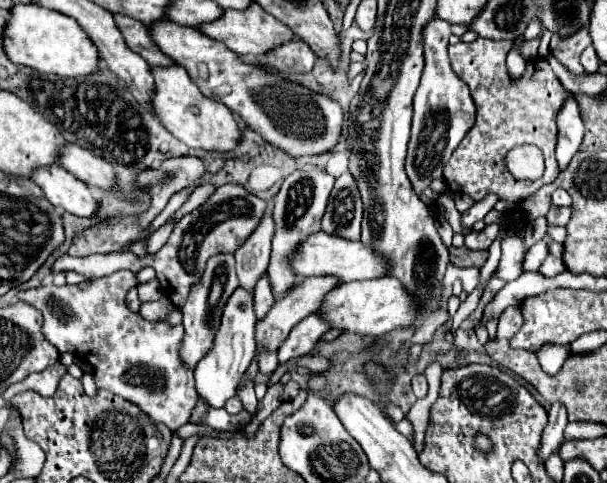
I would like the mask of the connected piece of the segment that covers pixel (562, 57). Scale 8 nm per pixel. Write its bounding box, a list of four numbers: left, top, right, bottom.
[549,26,591,76]

